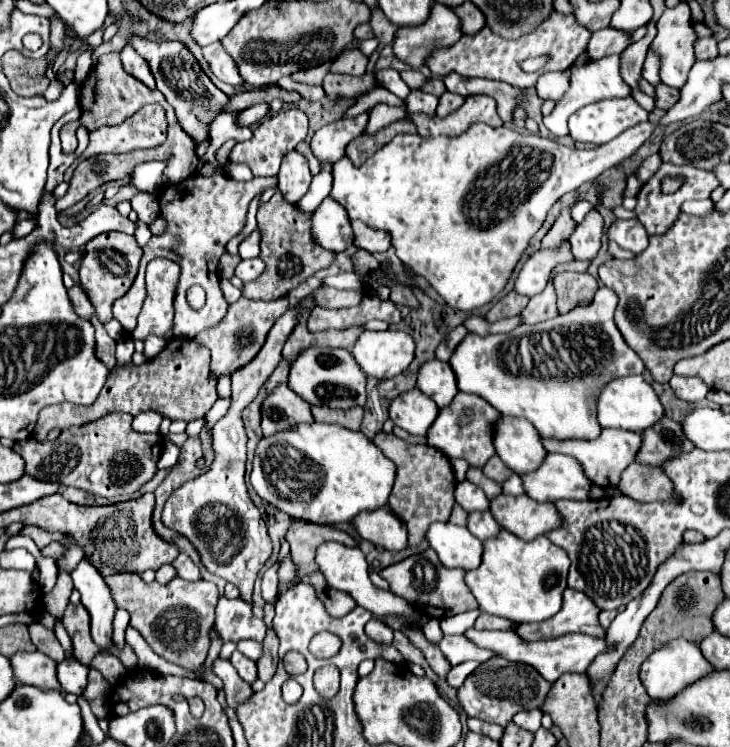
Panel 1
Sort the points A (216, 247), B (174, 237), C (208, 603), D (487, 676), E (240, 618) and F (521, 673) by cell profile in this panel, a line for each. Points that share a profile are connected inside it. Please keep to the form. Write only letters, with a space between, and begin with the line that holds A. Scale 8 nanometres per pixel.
A B
C
D F
E

